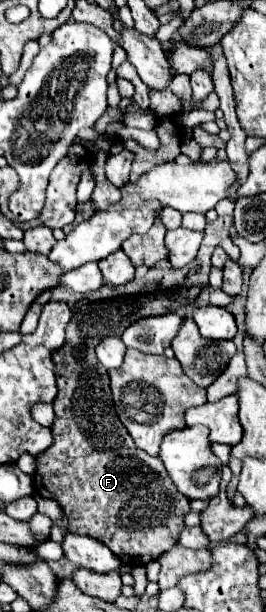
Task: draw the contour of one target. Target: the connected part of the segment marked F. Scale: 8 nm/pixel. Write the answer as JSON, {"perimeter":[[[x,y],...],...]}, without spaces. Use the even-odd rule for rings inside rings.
{"perimeter":[[[174,286],[174,288],[164,288],[164,290],[154,290],[154,292],[148,292],[148,294],[138,294],[138,296],[120,296],[120,298],[110,298],[110,300],[102,300],[100,302],[90,302],[90,304],[84,304],[84,312],[74,312],[68,328],[66,328],[66,342],[62,348],[58,348],[54,354],[52,354],[52,362],[54,362],[54,370],[56,370],[56,386],[58,386],[58,396],[54,398],[54,414],[58,412],[58,418],[54,418],[54,424],[52,424],[52,436],[54,436],[54,442],[48,450],[44,450],[46,454],[52,454],[52,456],[42,456],[38,454],[36,458],[36,472],[34,472],[34,490],[46,498],[54,498],[60,506],[62,506],[62,512],[66,514],[68,522],[70,522],[70,530],[74,534],[84,534],[84,536],[90,536],[90,538],[96,538],[100,540],[102,544],[106,544],[120,560],[122,564],[128,564],[128,566],[140,566],[140,564],[146,564],[146,562],[152,562],[156,558],[160,558],[164,552],[168,552],[180,538],[180,532],[184,530],[184,516],[190,512],[190,500],[184,498],[182,494],[178,494],[176,486],[170,482],[166,470],[164,470],[164,464],[158,456],[150,456],[146,454],[144,450],[138,450],[134,446],[134,440],[130,438],[128,430],[122,426],[122,422],[118,420],[116,416],[116,410],[112,406],[112,398],[110,398],[110,382],[108,382],[108,372],[102,370],[98,366],[98,360],[96,360],[96,354],[94,354],[94,348],[96,344],[102,340],[102,336],[106,334],[116,334],[120,336],[130,324],[138,322],[140,318],[148,318],[148,316],[162,316],[162,314],[168,314],[168,312],[180,312],[180,310],[186,310],[188,306],[192,306],[192,302],[196,302],[196,298],[200,296],[200,292],[204,290],[204,286]]]}

